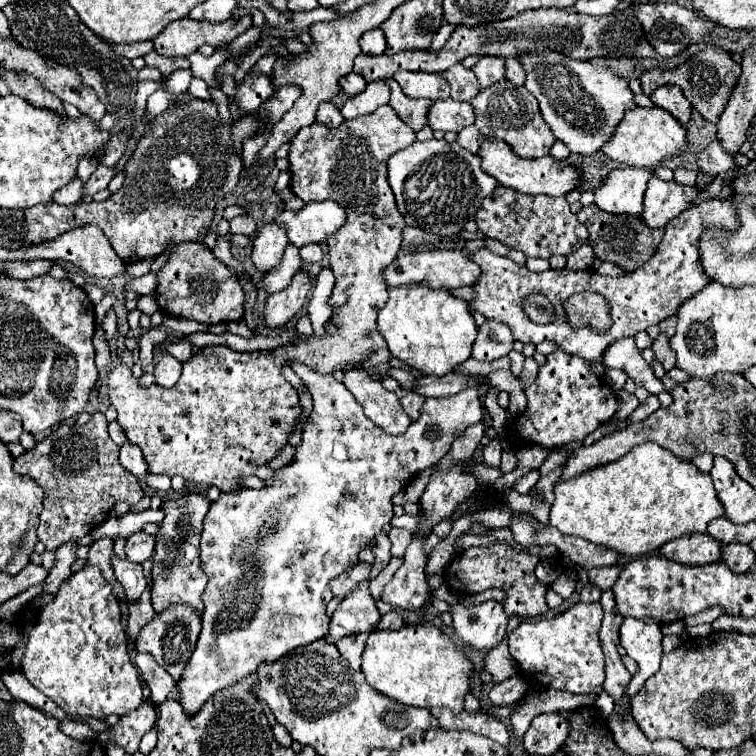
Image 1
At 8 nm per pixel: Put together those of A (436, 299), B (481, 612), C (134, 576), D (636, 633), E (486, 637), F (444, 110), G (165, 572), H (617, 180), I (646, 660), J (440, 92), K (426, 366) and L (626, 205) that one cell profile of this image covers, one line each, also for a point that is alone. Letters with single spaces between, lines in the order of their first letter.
A K
B E
C
D I
F
G
H L
J

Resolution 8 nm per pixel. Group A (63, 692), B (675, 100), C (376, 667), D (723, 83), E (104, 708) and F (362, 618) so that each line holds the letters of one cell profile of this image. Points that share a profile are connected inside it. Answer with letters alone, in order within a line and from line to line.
A E
B
C
D
F

